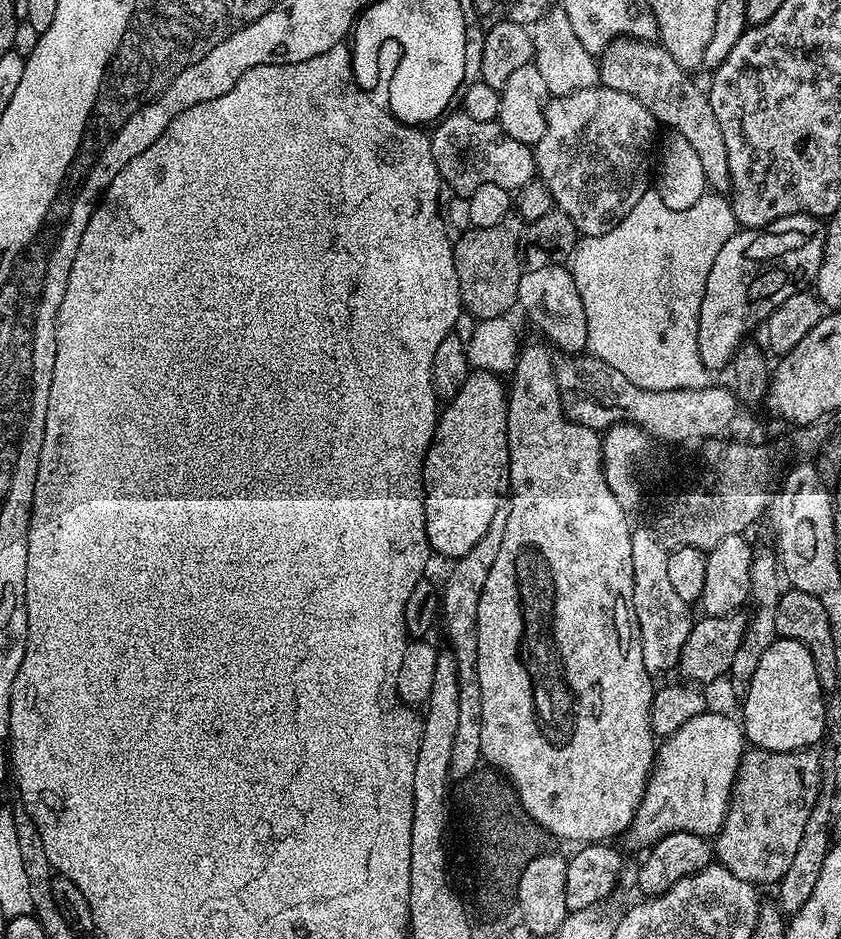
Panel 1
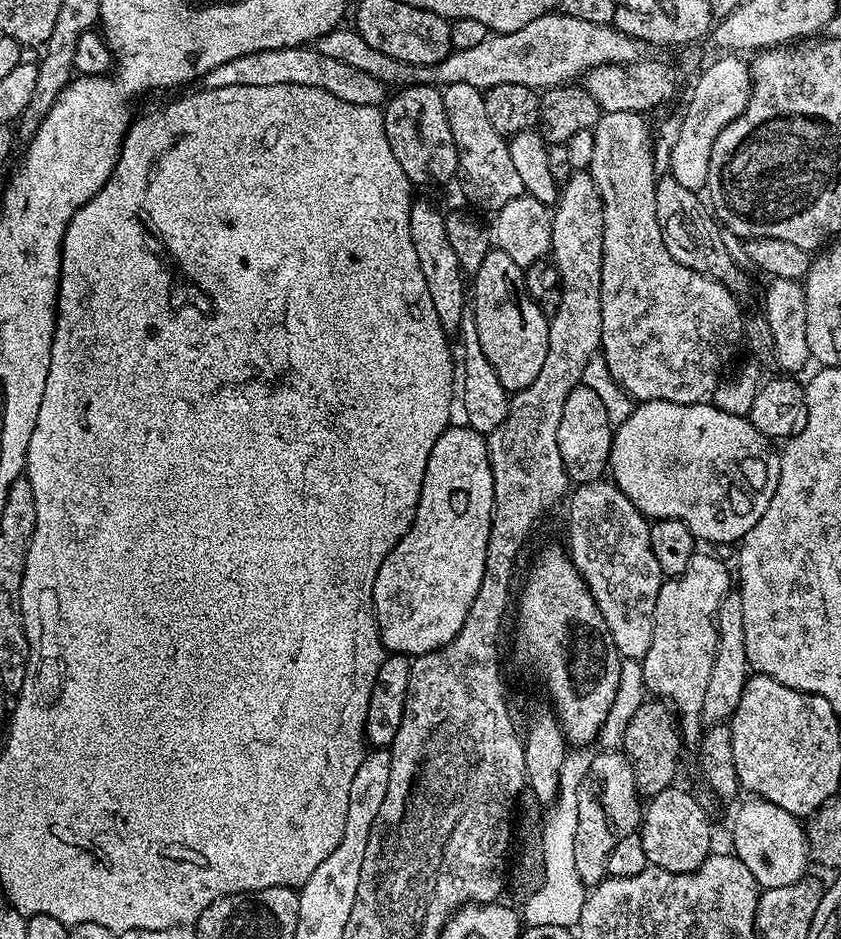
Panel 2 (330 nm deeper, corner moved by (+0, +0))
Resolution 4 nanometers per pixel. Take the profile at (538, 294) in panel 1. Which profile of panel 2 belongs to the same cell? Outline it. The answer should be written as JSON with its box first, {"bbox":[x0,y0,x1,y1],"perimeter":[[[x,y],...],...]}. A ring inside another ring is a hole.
{"bbox":[558,382,614,485],"perimeter":[[[583,382],[570,390],[562,422],[558,422],[558,454],[562,454],[564,469],[573,485],[594,482],[609,471],[608,459],[612,449],[613,431],[614,425],[606,414],[606,406],[602,406],[602,398],[598,398],[594,390],[590,390]]]}

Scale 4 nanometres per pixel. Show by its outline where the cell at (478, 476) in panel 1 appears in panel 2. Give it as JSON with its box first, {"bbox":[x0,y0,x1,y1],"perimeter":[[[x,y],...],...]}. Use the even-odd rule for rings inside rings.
{"bbox":[372,426,494,658],"perimeter":[[[450,426],[434,442],[434,450],[430,450],[430,458],[426,462],[426,474],[422,482],[422,494],[416,507],[416,517],[410,526],[410,530],[394,546],[394,550],[382,562],[378,570],[378,578],[374,578],[374,594],[372,595],[372,611],[376,613],[376,622],[380,634],[380,641],[384,643],[385,649],[389,653],[415,658],[433,652],[439,648],[446,647],[451,640],[462,630],[462,622],[466,622],[466,614],[470,614],[470,606],[478,594],[478,590],[484,581],[484,571],[486,570],[486,558],[492,542],[492,507],[494,506],[494,478],[492,477],[492,467],[488,457],[488,441],[482,433],[475,432],[470,427]]]}

